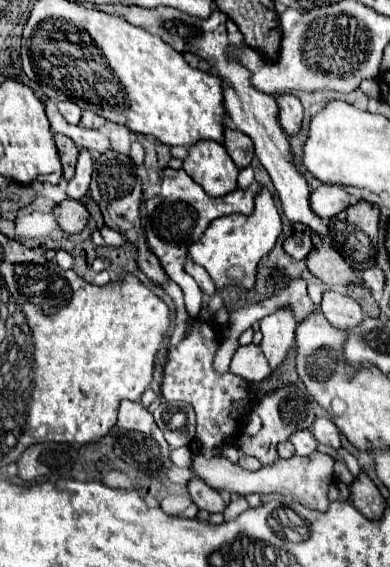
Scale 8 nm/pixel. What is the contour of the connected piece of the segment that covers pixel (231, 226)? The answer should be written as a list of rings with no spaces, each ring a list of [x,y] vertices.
[[[263,186],[257,192],[255,210],[251,216],[245,214],[229,214],[215,218],[203,238],[197,244],[191,244],[189,258],[203,266],[209,276],[213,278],[217,288],[223,288],[227,284],[237,284],[245,288],[253,288],[255,284],[255,268],[263,256],[269,254],[269,250],[275,246],[277,238],[283,232],[283,222],[277,212],[277,206],[273,202],[273,194]]]

